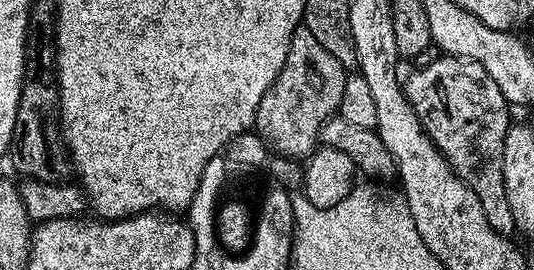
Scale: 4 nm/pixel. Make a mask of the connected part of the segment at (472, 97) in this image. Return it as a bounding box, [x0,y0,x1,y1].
[409,56,516,235]

